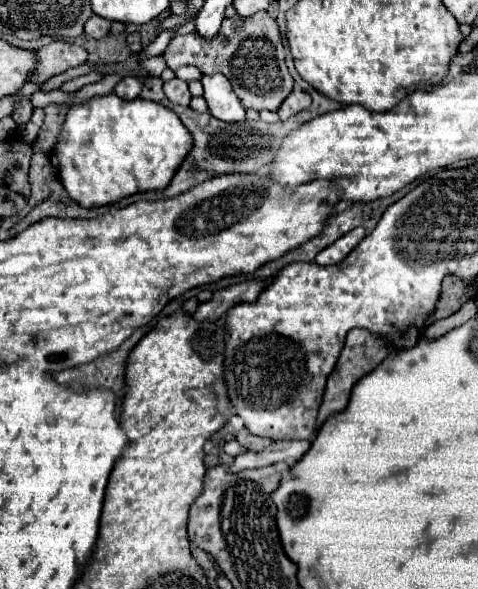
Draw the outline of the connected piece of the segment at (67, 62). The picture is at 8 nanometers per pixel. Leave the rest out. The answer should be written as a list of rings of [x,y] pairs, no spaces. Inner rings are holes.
[[[53,41],[37,49],[35,55],[39,63],[37,63],[37,71],[31,77],[33,83],[43,83],[55,75],[65,73],[71,67],[79,67],[87,63],[87,51],[83,47],[63,43],[63,41]]]

